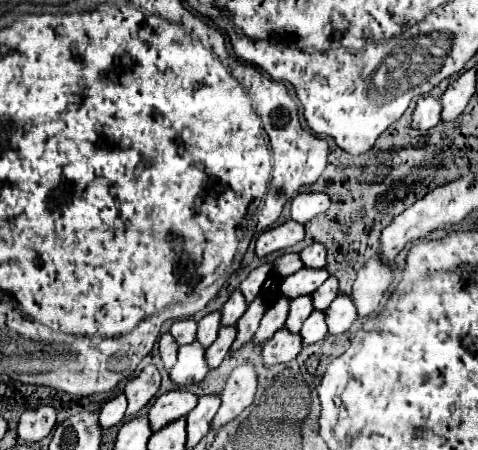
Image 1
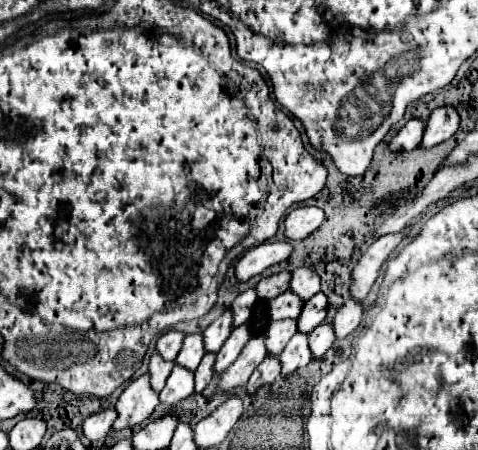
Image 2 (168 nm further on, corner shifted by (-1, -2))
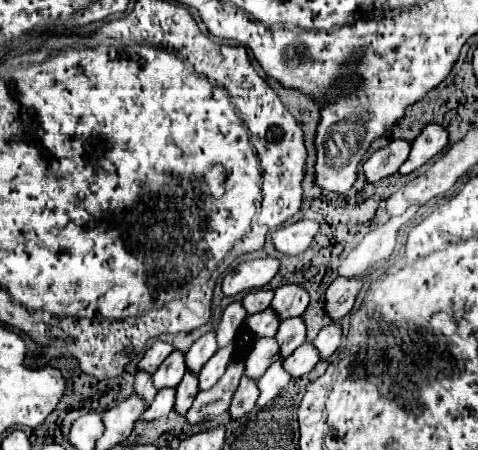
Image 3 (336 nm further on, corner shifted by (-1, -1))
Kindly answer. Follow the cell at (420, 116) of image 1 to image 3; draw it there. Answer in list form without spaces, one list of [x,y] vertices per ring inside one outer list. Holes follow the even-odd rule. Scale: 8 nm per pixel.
[[[393,141],[387,147],[375,151],[365,163],[363,163],[363,175],[369,183],[377,183],[393,173],[399,171],[403,161],[407,159],[411,149],[409,141]]]

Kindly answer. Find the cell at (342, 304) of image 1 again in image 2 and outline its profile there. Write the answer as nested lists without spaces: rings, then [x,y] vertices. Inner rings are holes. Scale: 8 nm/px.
[[[323,322],[321,326],[317,326],[311,334],[309,334],[309,344],[311,344],[311,352],[313,358],[321,358],[335,342],[335,334],[333,334],[333,322]]]

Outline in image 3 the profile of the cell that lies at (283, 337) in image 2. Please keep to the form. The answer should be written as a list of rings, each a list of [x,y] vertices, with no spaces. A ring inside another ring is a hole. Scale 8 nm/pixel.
[[[273,337],[271,339],[259,339],[245,359],[243,375],[249,379],[255,379],[255,381],[261,379],[263,373],[269,369],[269,365],[273,361],[277,361],[277,357],[279,357],[277,353],[279,353],[279,349],[277,349],[277,341]]]

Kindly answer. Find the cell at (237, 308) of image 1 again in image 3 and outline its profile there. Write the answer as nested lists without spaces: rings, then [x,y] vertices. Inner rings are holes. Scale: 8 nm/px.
[[[205,333],[201,339],[197,339],[191,349],[185,353],[185,367],[189,373],[199,373],[201,367],[209,361],[209,357],[217,351],[217,343],[215,343],[215,335],[213,333]]]

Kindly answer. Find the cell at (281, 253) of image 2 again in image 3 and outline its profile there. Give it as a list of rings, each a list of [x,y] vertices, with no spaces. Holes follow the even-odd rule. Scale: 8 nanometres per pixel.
[[[275,257],[241,261],[231,273],[225,275],[221,289],[227,297],[239,295],[243,291],[261,289],[275,277],[277,271],[279,271],[279,259]]]

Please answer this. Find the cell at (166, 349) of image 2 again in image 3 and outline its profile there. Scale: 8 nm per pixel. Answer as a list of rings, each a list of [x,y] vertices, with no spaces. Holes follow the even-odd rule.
[[[155,341],[155,343],[149,347],[149,351],[145,351],[145,355],[139,359],[137,369],[139,369],[139,371],[153,373],[153,371],[163,363],[163,359],[169,357],[171,351],[173,351],[171,345],[163,343],[163,341]]]

